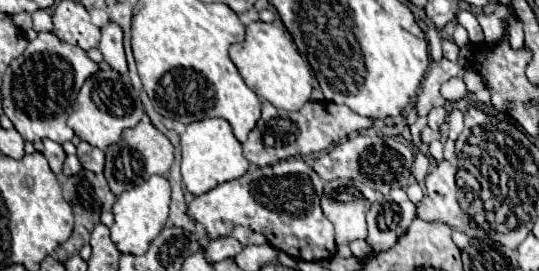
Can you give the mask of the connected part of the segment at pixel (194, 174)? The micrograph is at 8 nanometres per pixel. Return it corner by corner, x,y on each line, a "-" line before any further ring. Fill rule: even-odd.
220,117
190,123
184,135
180,137
180,149
182,149
182,179
186,189
196,197
214,189
224,181
242,177
250,167
248,159
242,153
240,141
232,133
230,123

